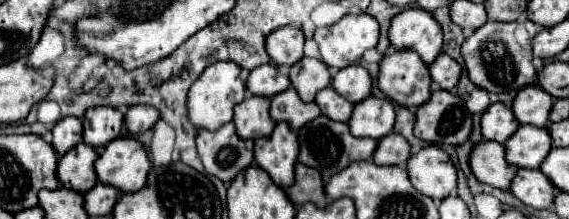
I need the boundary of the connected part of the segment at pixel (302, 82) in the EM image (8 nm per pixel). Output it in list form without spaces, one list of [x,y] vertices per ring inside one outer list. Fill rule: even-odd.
[[[301,58],[289,68],[289,78],[303,102],[311,102],[319,90],[331,84],[331,70],[319,58]]]

